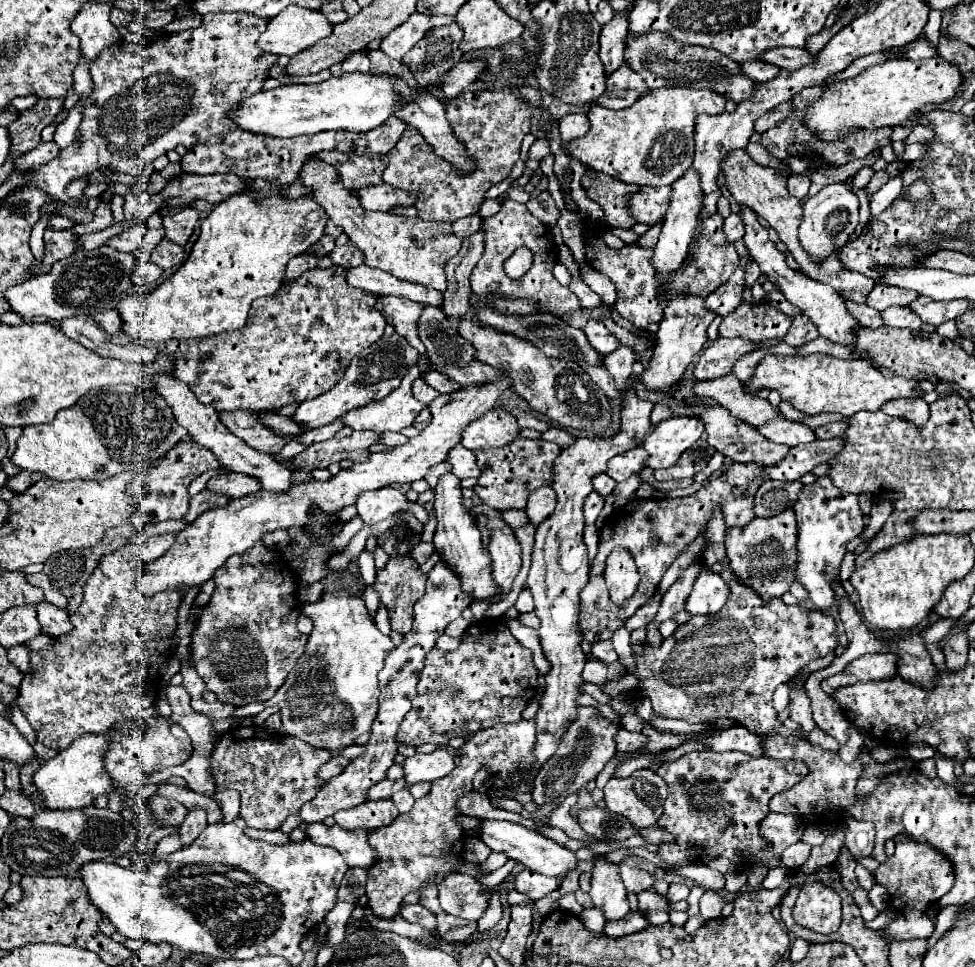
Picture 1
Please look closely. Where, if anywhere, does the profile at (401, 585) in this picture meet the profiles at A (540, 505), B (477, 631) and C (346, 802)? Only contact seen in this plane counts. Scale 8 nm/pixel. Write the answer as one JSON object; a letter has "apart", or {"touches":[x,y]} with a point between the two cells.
{"A":"apart","B":"apart","C":{"touches":[415,603]}}

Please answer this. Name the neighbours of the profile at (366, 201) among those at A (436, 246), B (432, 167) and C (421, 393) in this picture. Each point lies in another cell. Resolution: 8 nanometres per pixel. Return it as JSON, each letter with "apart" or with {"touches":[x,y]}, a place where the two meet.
{"A":{"touches":[366,208]},"B":{"touches":[402,189]},"C":"apart"}

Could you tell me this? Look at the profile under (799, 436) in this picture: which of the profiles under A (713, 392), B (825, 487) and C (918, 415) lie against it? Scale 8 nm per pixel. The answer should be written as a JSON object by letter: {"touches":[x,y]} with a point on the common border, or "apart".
{"A":{"touches":[770,420]},"B":"apart","C":"apart"}

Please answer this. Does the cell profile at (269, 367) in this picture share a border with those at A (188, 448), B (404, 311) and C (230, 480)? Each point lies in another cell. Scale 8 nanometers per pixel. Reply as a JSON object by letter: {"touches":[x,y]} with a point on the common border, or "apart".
{"A":"apart","B":{"touches":[380,311]},"C":"apart"}

